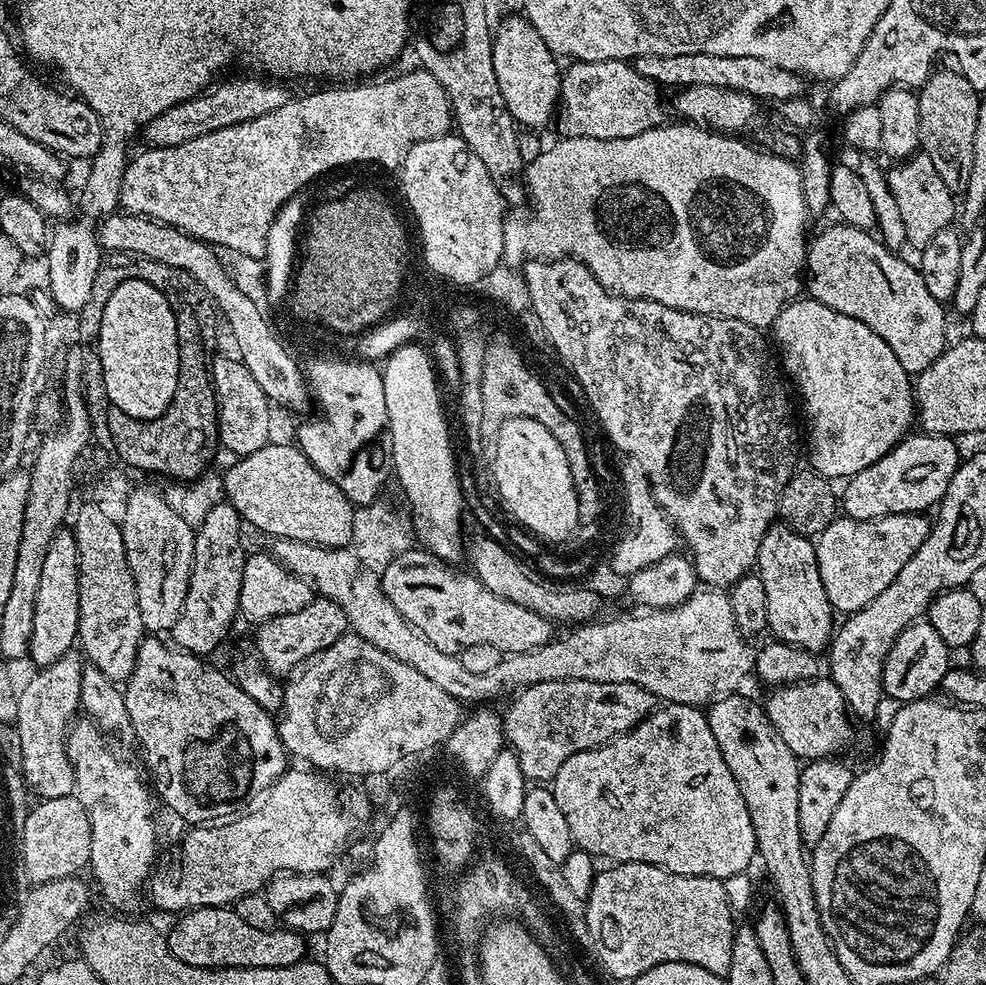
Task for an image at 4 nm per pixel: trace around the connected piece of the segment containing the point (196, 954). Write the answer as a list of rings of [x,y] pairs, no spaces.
[[[231,907],[223,908],[194,908],[185,911],[172,929],[167,929],[168,948],[182,962],[199,968],[285,968],[294,966],[305,959],[305,937],[299,932],[285,930],[277,926],[270,932],[260,932],[254,926],[246,926],[242,918]]]

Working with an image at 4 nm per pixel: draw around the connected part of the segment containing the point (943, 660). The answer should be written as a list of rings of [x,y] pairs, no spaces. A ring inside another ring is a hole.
[[[917,622],[902,630],[894,646],[890,646],[890,654],[884,663],[884,691],[887,699],[892,702],[911,702],[931,697],[948,673],[948,655],[948,644],[938,638],[938,630],[934,630],[934,626]]]

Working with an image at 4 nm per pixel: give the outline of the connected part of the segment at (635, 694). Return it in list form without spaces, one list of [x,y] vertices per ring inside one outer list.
[[[542,682],[531,684],[516,698],[502,716],[504,739],[515,752],[522,774],[532,782],[551,782],[566,758],[629,732],[654,711],[654,697],[630,682]]]

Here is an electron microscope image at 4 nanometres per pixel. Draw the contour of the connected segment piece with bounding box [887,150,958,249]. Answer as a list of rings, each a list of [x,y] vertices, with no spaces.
[[[922,151],[908,157],[907,160],[897,163],[896,168],[887,169],[890,188],[894,190],[894,198],[898,202],[898,210],[902,214],[902,222],[906,222],[906,238],[908,244],[921,249],[927,246],[930,238],[938,234],[938,230],[949,227],[952,219],[958,216],[957,197],[938,178],[938,170],[934,170],[934,162]]]

